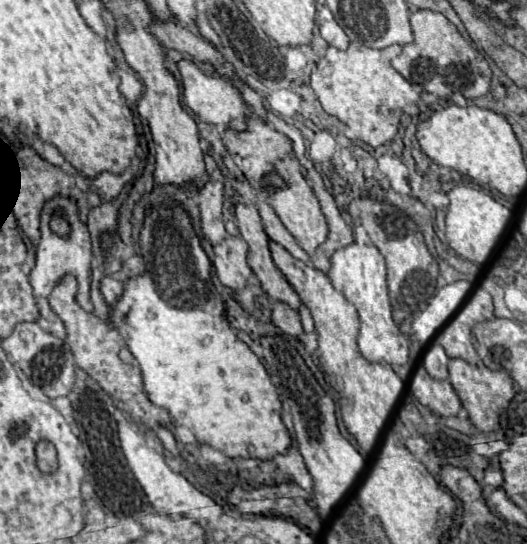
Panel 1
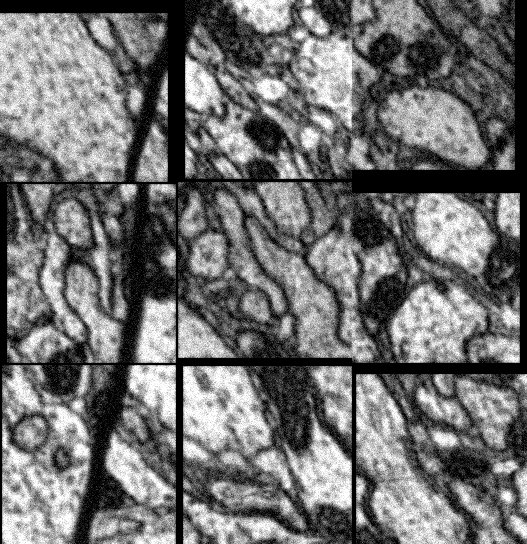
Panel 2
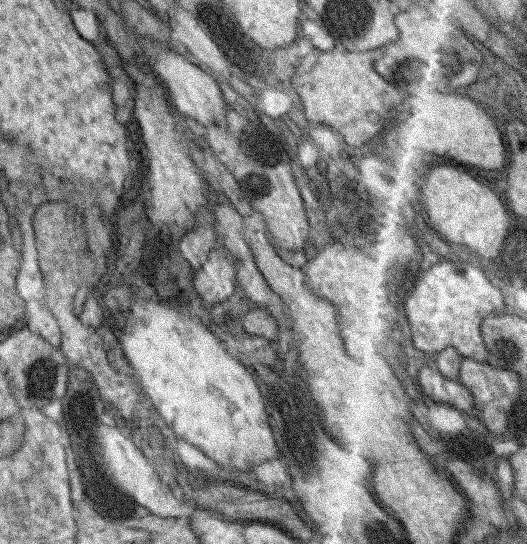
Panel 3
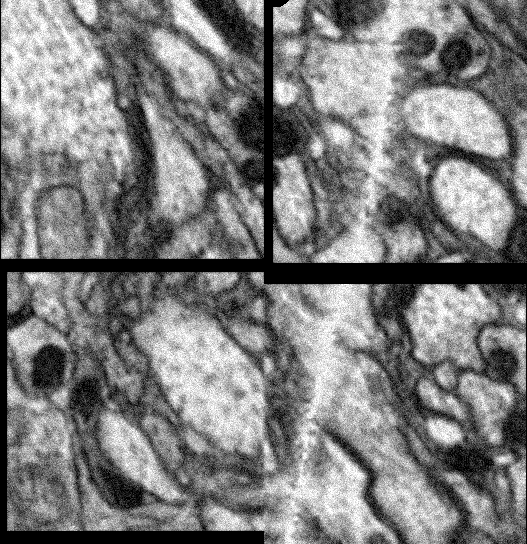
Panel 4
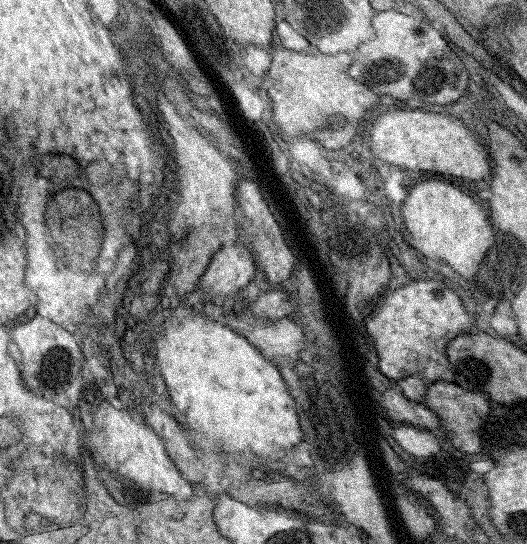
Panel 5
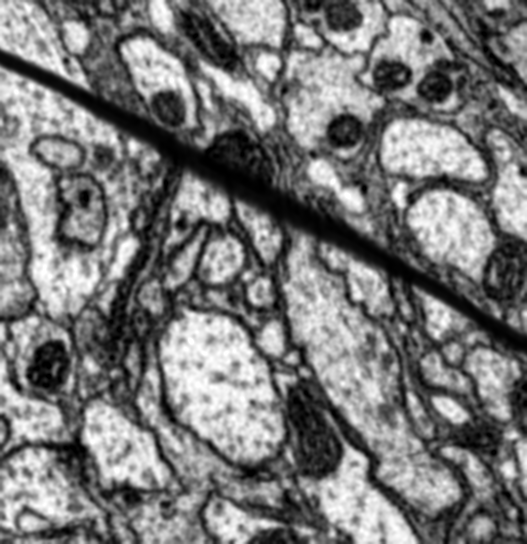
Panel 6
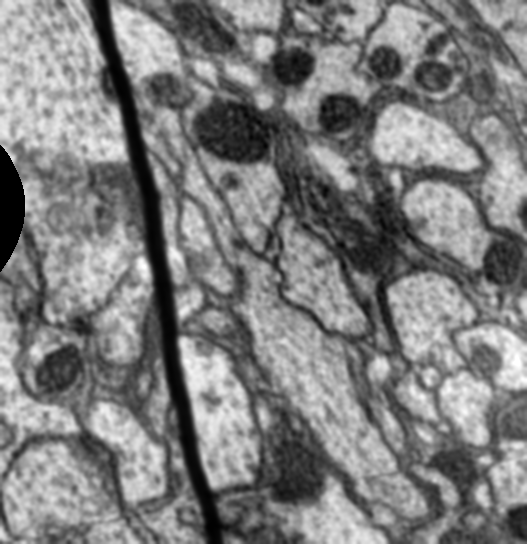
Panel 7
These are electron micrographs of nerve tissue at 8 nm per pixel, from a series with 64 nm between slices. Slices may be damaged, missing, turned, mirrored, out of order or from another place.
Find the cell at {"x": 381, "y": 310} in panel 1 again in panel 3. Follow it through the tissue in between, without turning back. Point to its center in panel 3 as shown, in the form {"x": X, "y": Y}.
{"x": 339, "y": 274}

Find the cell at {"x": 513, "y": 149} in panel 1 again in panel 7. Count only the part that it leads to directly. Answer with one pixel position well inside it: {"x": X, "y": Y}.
{"x": 401, "y": 137}

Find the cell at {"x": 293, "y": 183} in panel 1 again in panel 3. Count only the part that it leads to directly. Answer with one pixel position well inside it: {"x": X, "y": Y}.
{"x": 259, "y": 158}

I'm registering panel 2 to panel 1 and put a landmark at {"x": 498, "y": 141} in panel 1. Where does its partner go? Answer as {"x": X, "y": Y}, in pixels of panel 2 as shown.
{"x": 460, "y": 117}

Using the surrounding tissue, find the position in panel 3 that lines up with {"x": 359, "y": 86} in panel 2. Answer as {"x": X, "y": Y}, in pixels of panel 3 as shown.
{"x": 381, "y": 109}

